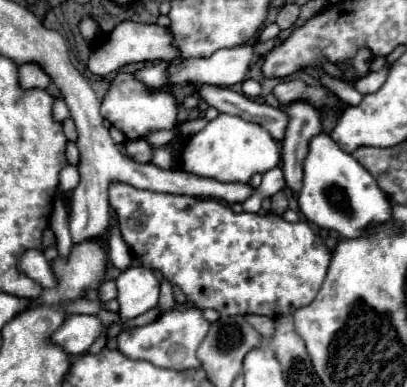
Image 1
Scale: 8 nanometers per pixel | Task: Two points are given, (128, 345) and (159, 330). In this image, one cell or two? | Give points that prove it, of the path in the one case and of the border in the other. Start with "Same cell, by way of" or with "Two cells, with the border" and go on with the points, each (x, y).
Same cell, by way of (135, 343)

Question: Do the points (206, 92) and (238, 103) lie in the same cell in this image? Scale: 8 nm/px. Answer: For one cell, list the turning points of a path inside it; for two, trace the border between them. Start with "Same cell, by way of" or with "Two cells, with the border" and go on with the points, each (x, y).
Same cell, by way of (233, 99)

